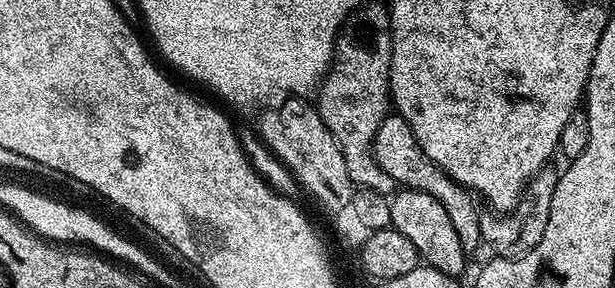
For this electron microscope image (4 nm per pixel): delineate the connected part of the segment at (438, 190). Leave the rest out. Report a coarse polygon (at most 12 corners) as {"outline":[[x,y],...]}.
{"outline":[[388,114],[375,134],[379,167],[397,185],[441,201],[464,251],[480,246],[472,192]]}

